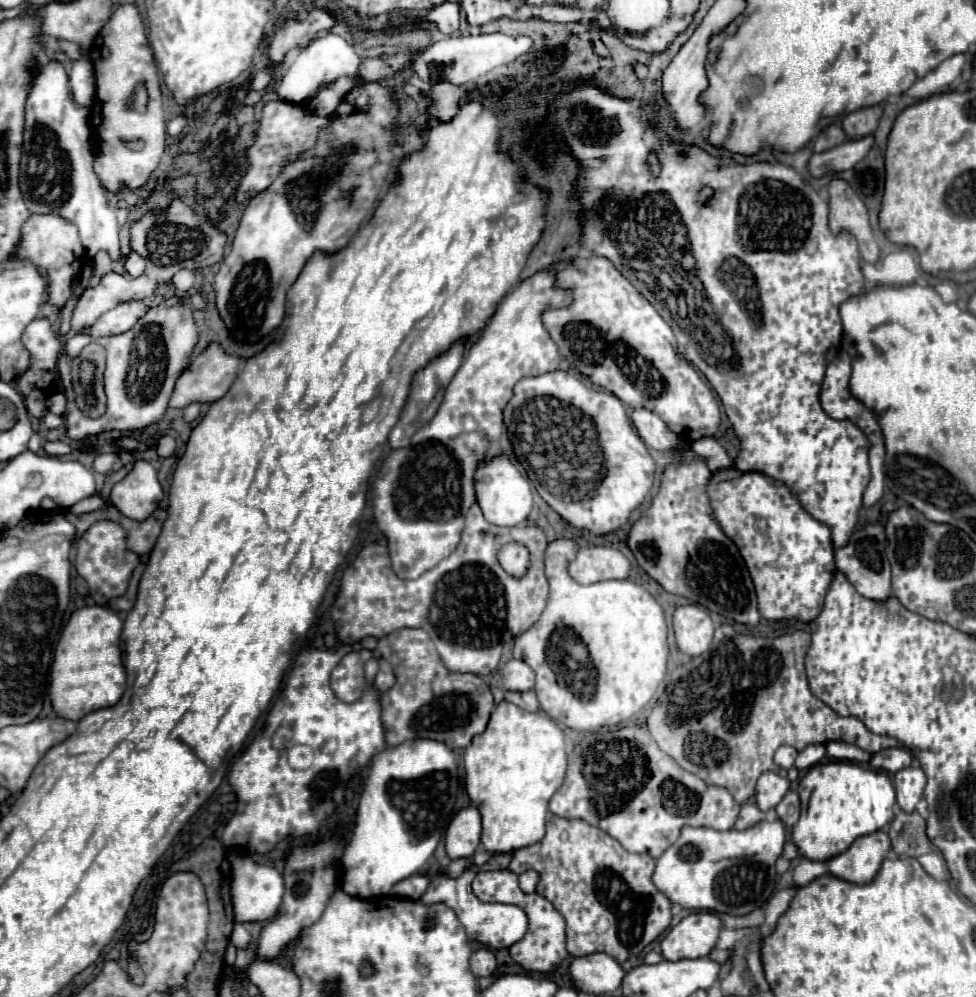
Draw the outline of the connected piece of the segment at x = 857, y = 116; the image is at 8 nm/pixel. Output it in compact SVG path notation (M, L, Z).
M880 105L862 107L862 109L852 111L850 115L846 115L842 119L842 129L846 131L846 135L850 139L858 139L858 137L874 133L874 129L878 127L880 117L882 117L882 107Z

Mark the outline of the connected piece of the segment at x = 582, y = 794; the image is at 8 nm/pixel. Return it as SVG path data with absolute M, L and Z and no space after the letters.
M624 727L618 731L596 731L582 737L574 747L562 787L550 799L550 811L566 819L582 819L600 827L630 853L646 853L658 859L678 837L682 827L710 827L728 831L740 813L740 805L722 787L706 785L696 775L682 769L670 755L658 749L646 727Z

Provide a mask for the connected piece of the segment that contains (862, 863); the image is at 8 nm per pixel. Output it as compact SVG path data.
M876 831L864 837L858 837L848 851L826 861L828 871L844 881L864 885L874 879L882 859L890 849L890 839L884 831Z

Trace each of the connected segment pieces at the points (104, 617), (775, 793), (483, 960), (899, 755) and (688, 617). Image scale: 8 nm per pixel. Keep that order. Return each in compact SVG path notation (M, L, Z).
M90 605L72 613L56 645L50 673L50 703L60 717L80 721L84 715L104 707L112 707L120 701L126 689L126 671L120 653L120 633L122 621L108 607Z
M766 771L760 775L758 785L756 785L756 803L762 811L770 811L774 809L782 797L788 793L790 789L790 781L780 777L778 773Z
M478 949L470 957L470 969L476 977L488 977L496 969L496 957L490 949Z
M894 747L894 749L882 749L878 753L874 753L870 765L874 769L882 769L888 773L896 773L900 769L906 769L912 765L912 755L908 749L904 747Z
M684 605L674 611L672 617L676 643L682 653L688 657L698 657L708 651L716 625L712 623L710 615L700 609L698 605Z

